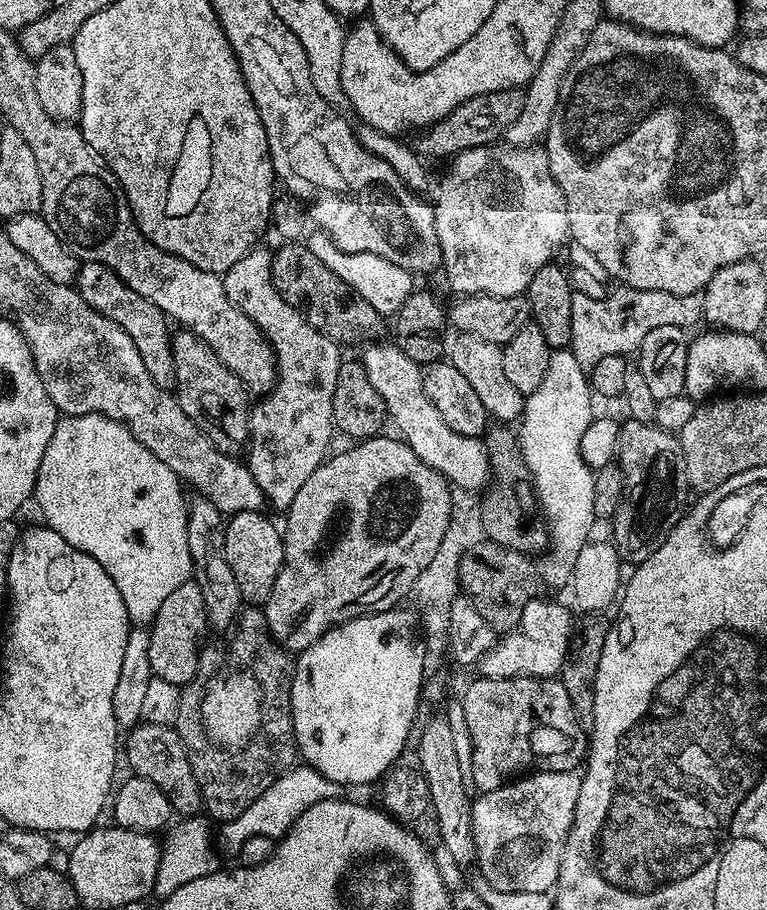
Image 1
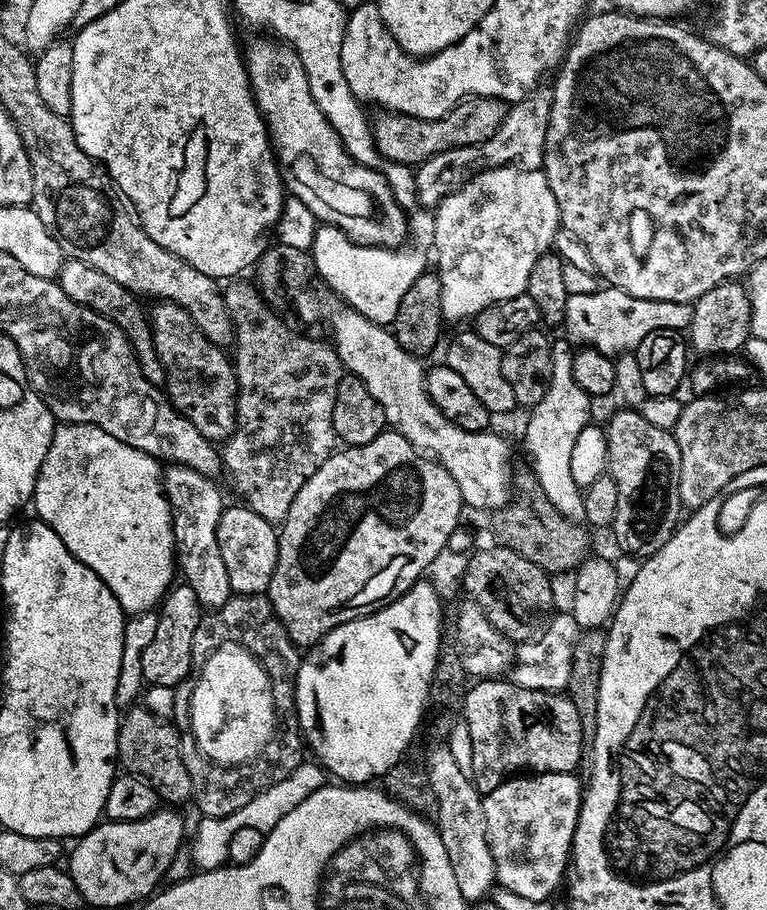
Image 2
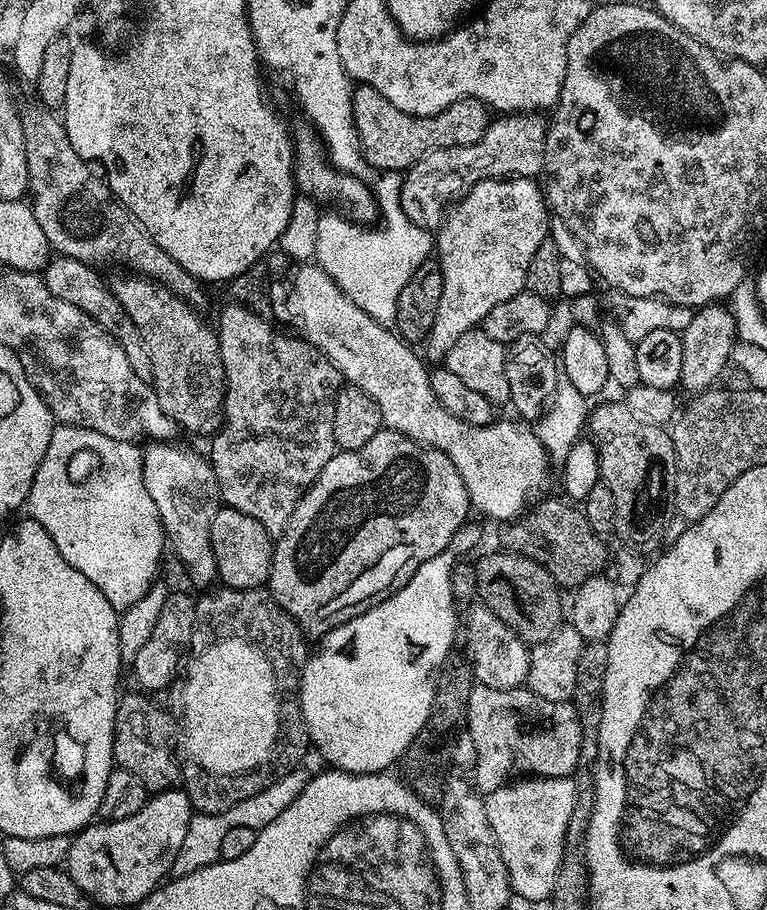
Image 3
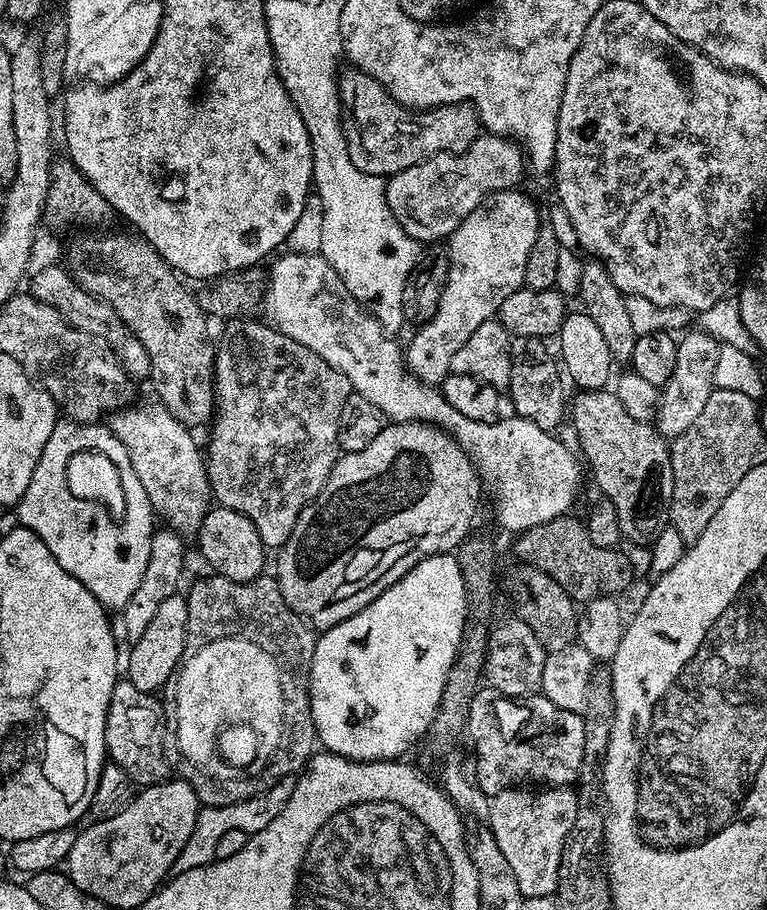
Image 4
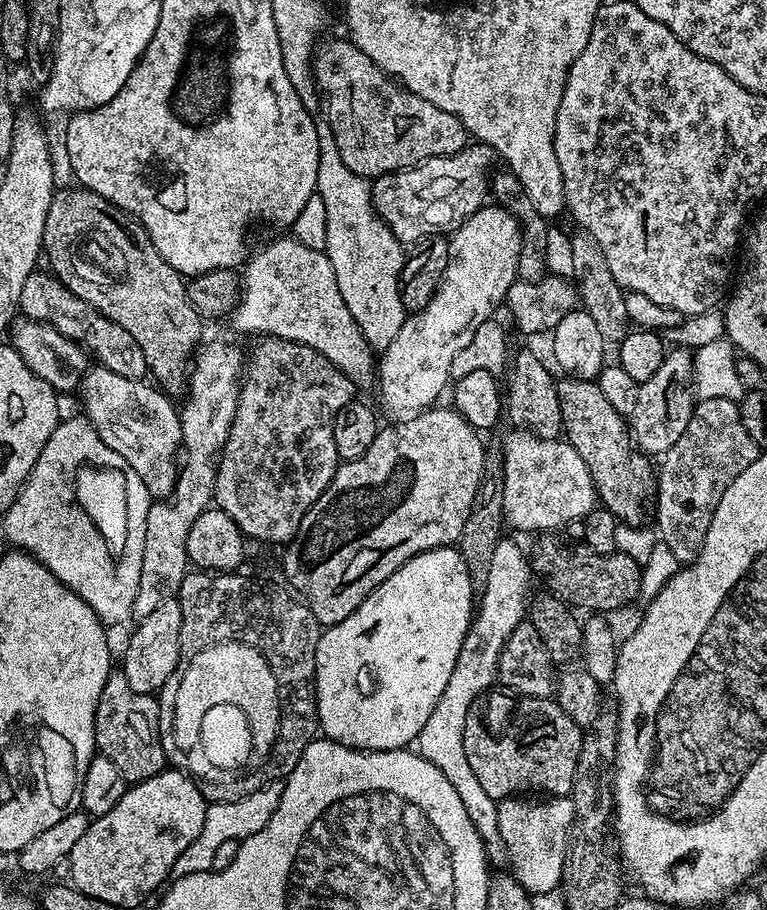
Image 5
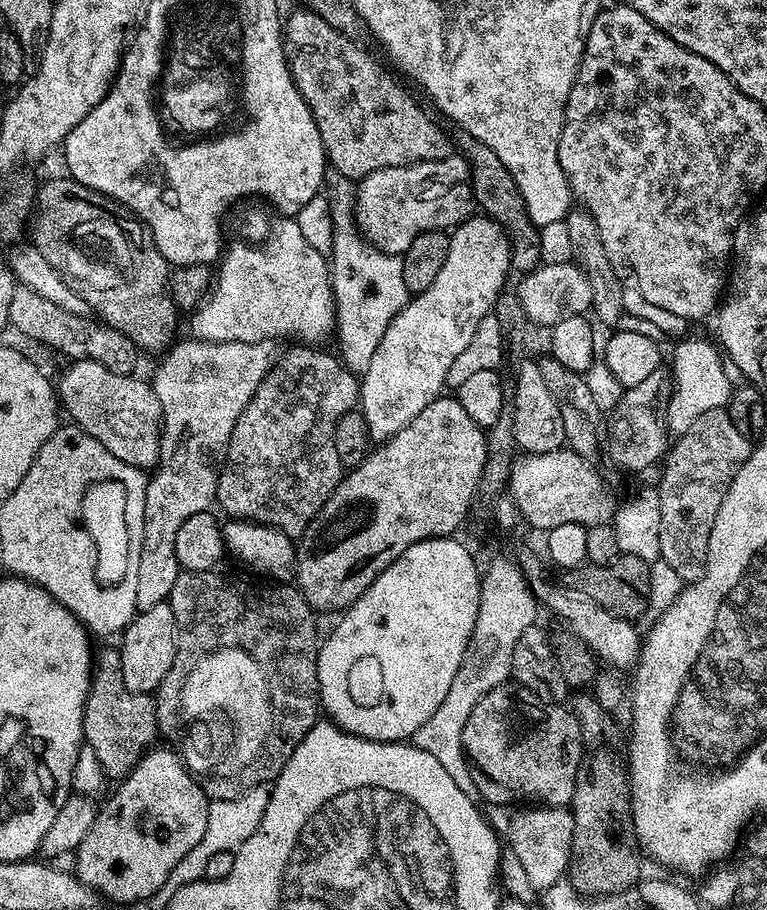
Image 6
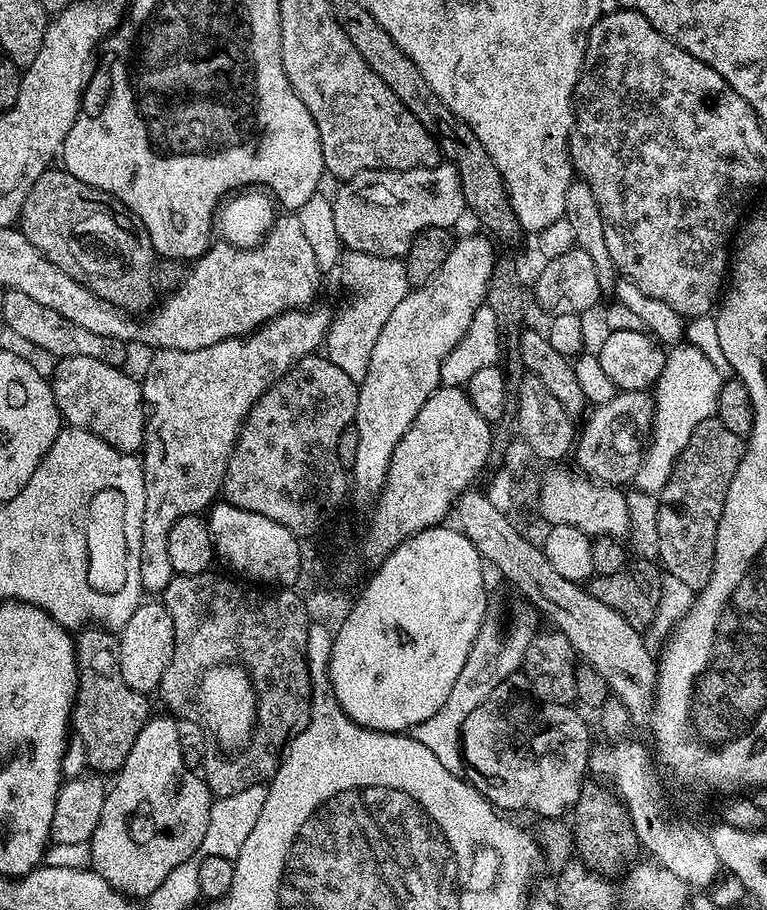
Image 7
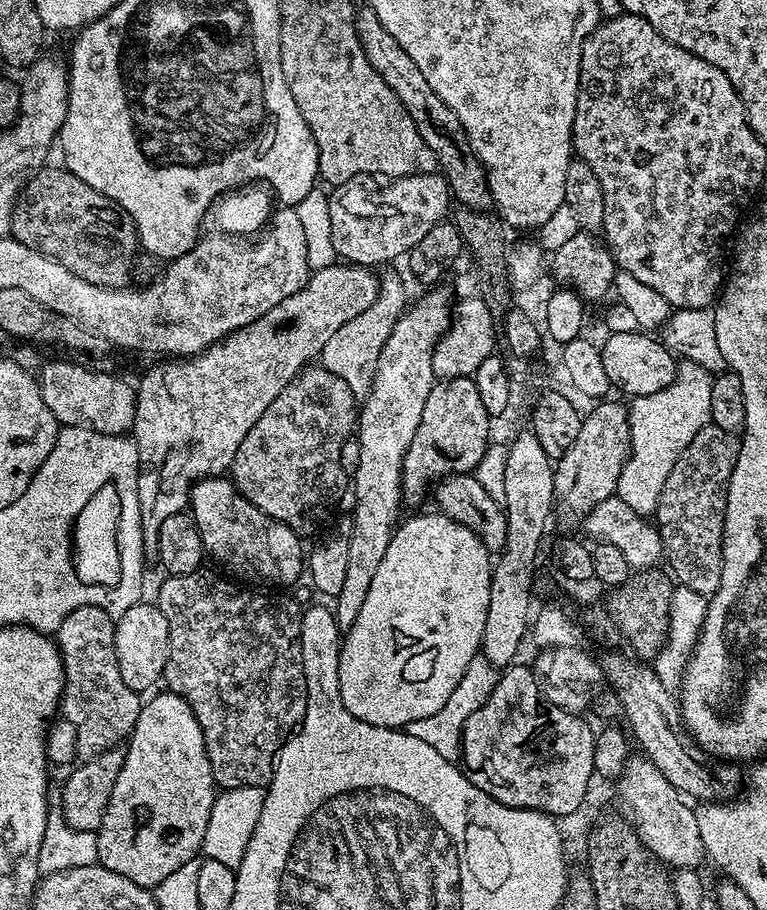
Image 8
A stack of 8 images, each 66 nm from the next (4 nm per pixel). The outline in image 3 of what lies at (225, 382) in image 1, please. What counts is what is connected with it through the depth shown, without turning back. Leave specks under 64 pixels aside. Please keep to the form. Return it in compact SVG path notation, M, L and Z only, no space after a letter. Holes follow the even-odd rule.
M123 274L116 281L111 281L112 293L118 298L122 310L130 314L130 322L138 326L138 334L144 343L146 354L150 354L152 367L152 389L158 394L158 406L181 429L193 432L196 436L211 437L219 432L224 421L224 367L220 353L220 339L211 327L200 321L197 309L183 296L176 296L165 284L149 280L146 276Z

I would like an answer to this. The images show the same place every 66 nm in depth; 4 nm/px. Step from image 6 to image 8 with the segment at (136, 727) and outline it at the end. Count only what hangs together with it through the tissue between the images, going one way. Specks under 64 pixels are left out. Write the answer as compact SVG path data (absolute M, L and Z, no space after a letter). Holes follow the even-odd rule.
M78 606L54 633L64 663L64 690L59 711L74 726L76 755L81 761L123 745L138 722L141 693L122 682L116 657L116 620L101 608Z

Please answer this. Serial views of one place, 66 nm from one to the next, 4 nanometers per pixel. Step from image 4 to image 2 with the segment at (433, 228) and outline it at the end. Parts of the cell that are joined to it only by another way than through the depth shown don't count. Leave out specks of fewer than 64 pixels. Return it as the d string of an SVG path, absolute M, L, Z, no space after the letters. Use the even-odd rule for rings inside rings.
M538 86L526 98L515 101L509 107L506 118L502 118L502 126L494 130L494 134L486 143L474 148L446 150L425 160L415 169L415 199L420 199L425 209L435 209L436 205L442 202L442 198L446 198L451 192L461 188L481 168L500 168L504 164L515 164L522 168L543 169L546 130L550 126L551 105L551 87Z

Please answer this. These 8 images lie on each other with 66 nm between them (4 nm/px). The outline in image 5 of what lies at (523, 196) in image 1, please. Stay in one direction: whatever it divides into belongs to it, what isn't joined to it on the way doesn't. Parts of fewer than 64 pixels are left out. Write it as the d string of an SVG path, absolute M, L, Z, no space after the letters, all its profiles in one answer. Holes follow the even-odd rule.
M485 206L456 226L456 231L451 233L448 241L448 265L444 277L440 279L438 290L434 298L421 312L411 313L405 319L402 330L388 348L383 349L378 360L378 384L380 380L380 404L388 412L393 412L393 417L407 418L417 412L423 412L437 403L440 395L445 395L452 375L450 362L459 354L470 338L474 338L474 330L482 326L489 318L495 317L496 307L503 305L508 298L510 286L516 281L518 270L518 254L522 250L522 236L520 223L515 215L503 206Z

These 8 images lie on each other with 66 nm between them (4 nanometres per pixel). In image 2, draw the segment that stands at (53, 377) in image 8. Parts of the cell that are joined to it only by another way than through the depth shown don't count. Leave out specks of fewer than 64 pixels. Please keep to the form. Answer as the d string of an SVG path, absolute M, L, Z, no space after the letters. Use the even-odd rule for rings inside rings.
M180 464L165 467L162 472L164 493L168 496L168 505L172 511L172 529L176 539L176 562L183 583L194 590L201 609L215 610L234 595L230 586L230 574L226 574L226 562L222 562L222 550L218 550L218 522L222 518L226 501L222 493L216 489L217 481L211 476L198 474L198 470L183 468Z

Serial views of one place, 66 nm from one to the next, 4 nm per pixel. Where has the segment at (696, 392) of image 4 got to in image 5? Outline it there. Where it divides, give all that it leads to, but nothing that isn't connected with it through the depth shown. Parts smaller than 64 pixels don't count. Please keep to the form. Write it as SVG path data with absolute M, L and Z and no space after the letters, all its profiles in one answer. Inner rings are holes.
M673 347L653 376L636 389L636 405L630 417L630 431L636 447L649 457L656 458L668 452L670 446L682 438L682 430L686 430L690 422L694 407L692 357L693 353L687 347Z

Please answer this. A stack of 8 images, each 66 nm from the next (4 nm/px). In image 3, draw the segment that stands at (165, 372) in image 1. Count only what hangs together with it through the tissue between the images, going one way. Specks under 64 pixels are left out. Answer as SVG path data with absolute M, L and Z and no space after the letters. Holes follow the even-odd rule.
M56 254L49 259L48 265L42 270L42 279L46 290L50 290L50 294L54 294L54 298L62 298L62 302L70 302L70 306L76 306L94 322L101 324L118 341L122 350L126 350L126 358L130 360L130 367L133 368L134 374L138 374L138 378L151 381L150 354L146 354L144 343L138 334L138 326L134 326L134 322L130 322L130 314L126 314L126 310L122 310L111 287L107 283L103 284L96 272L99 271L91 264L83 264L81 260Z

